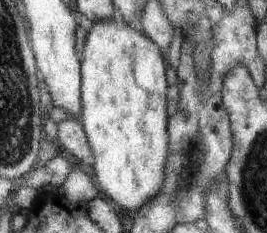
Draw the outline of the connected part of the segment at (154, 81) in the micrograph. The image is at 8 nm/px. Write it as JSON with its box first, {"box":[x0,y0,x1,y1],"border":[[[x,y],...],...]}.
{"box":[79,22,169,214],"border":[[[125,22],[94,23],[87,34],[80,58],[80,93],[82,109],[79,122],[87,135],[94,163],[90,169],[99,189],[115,200],[123,210],[137,214],[161,189],[166,179],[169,154],[168,112],[166,109],[168,84],[165,77],[162,50],[143,34]]]}

